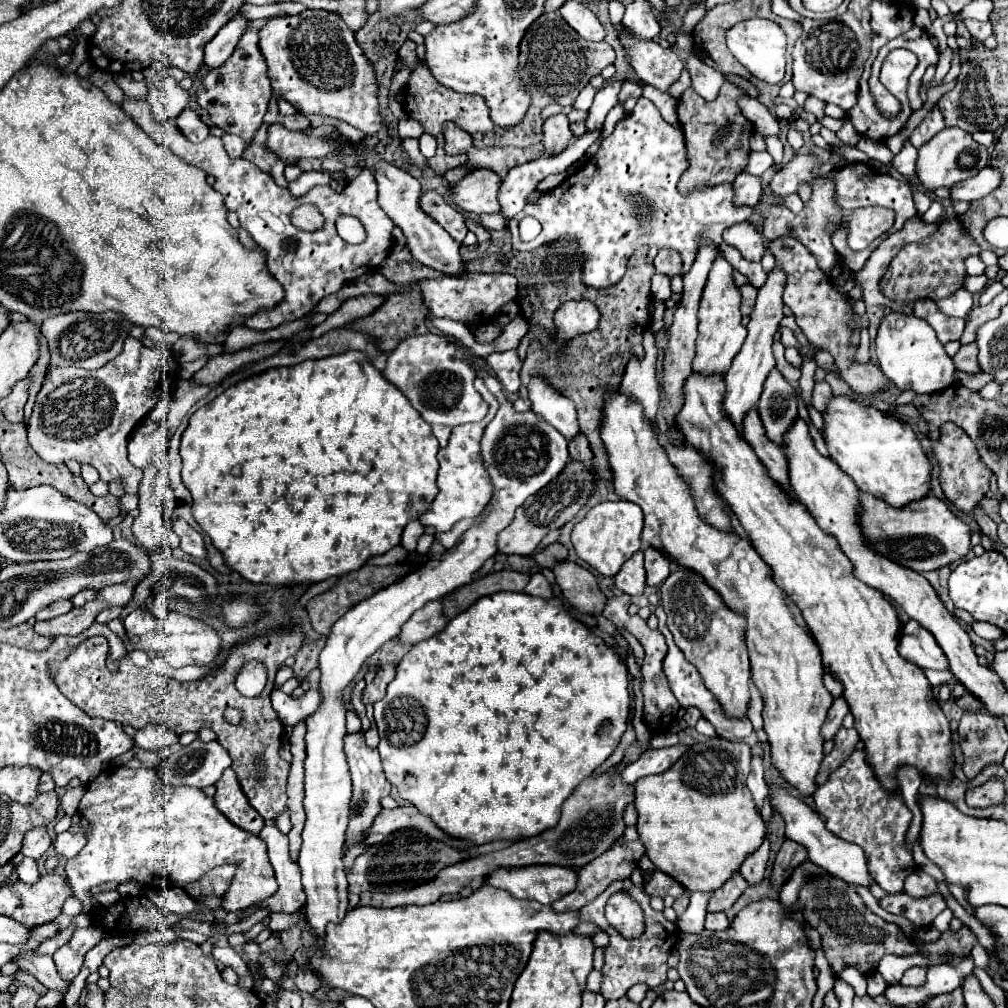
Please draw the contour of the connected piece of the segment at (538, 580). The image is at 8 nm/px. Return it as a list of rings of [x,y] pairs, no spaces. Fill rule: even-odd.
[[[533,573],[527,587],[525,587],[525,593],[529,595],[537,595],[537,597],[553,597],[551,593],[551,587],[547,583],[547,579],[541,575],[541,573]]]

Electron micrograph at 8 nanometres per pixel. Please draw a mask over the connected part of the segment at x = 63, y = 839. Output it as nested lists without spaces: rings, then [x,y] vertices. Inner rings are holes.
[[[65,831],[65,833],[61,833],[61,835],[55,837],[53,847],[57,849],[59,855],[63,855],[63,857],[69,859],[69,857],[75,857],[85,847],[85,843],[87,843],[85,835],[75,835],[71,831]]]

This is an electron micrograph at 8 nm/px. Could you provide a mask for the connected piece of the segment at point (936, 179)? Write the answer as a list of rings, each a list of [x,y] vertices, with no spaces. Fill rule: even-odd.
[[[947,127],[943,129],[941,133],[937,133],[929,143],[925,143],[921,149],[919,149],[919,159],[917,159],[917,173],[919,173],[919,181],[921,185],[927,189],[927,191],[933,191],[937,187],[951,187],[953,183],[961,181],[961,179],[967,179],[967,177],[973,177],[977,171],[981,171],[985,165],[989,163],[987,159],[987,151],[985,147],[981,147],[979,143],[975,143],[971,139],[969,133],[957,129],[957,127]],[[963,153],[971,153],[971,155],[977,155],[979,159],[975,159],[975,165],[971,167],[963,167],[959,163],[959,157]]]

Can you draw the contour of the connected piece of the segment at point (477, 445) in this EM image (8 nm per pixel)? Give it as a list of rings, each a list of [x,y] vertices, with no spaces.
[[[475,379],[475,389],[489,403],[489,413],[479,423],[465,423],[461,427],[453,427],[447,447],[439,449],[439,455],[437,455],[439,465],[441,465],[439,473],[437,473],[439,493],[437,493],[435,501],[431,503],[431,507],[419,517],[419,523],[423,527],[433,527],[437,533],[449,531],[461,519],[477,517],[483,511],[483,507],[489,503],[491,495],[493,495],[493,483],[489,479],[489,473],[487,473],[487,469],[483,465],[483,457],[481,457],[481,435],[483,435],[483,429],[487,427],[487,423],[495,417],[495,413],[499,409],[499,401],[485,387],[485,383],[481,379]]]

